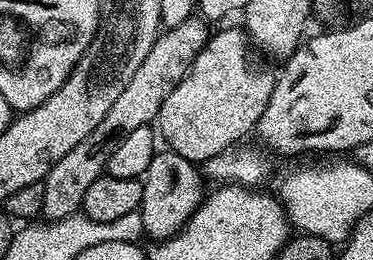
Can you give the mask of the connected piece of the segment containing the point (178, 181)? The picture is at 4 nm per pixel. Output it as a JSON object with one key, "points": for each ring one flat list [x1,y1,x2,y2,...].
{"points":[[165,148,154,154,143,175,145,191,139,211,148,237,153,237,153,240,172,238,189,223,189,217,200,208,207,194,201,178,203,179,202,171,194,163,174,154,172,150]]}

